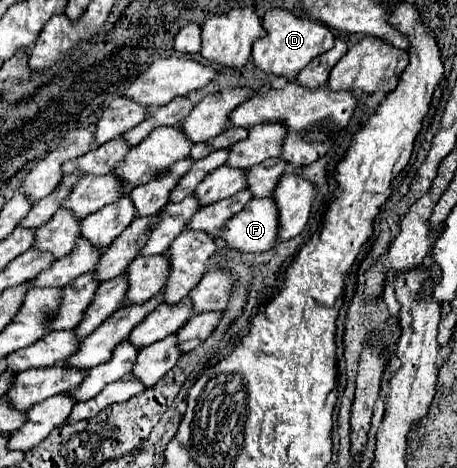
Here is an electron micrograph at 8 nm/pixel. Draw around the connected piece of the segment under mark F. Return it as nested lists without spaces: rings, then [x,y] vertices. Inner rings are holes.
[[[273,197],[251,199],[243,211],[231,217],[225,225],[225,245],[237,251],[269,251],[277,245],[279,211]]]

